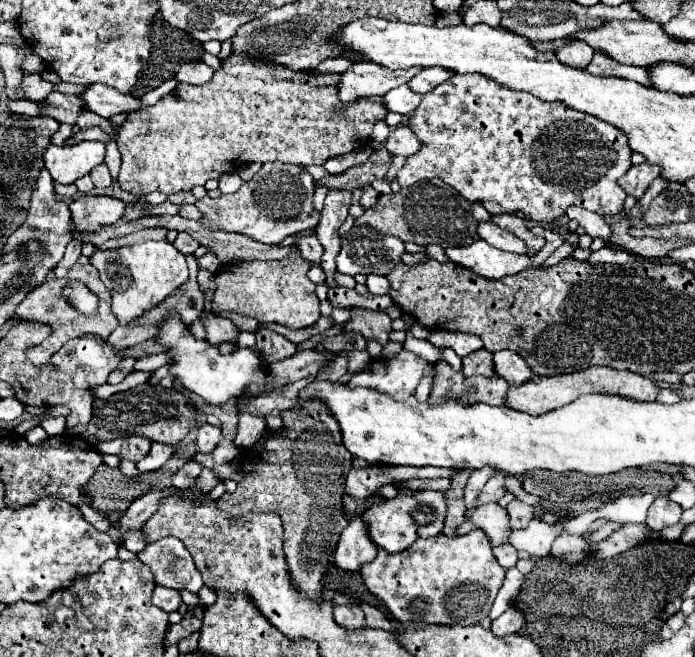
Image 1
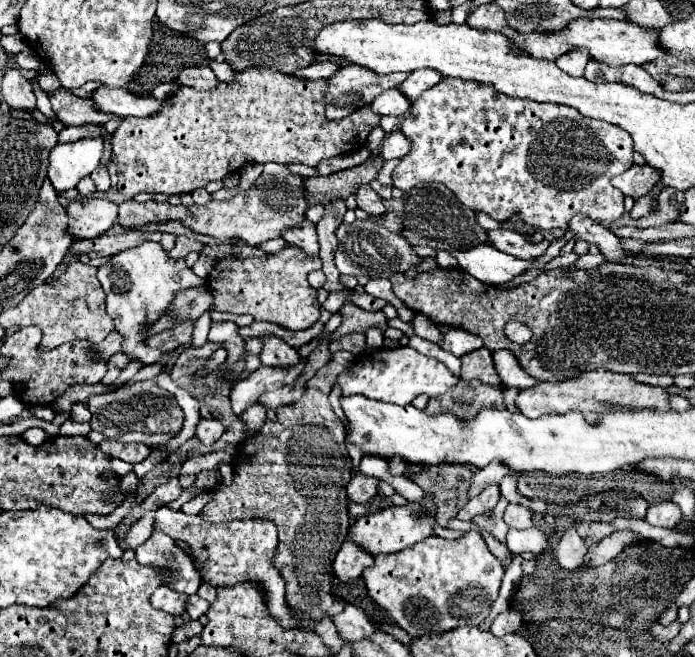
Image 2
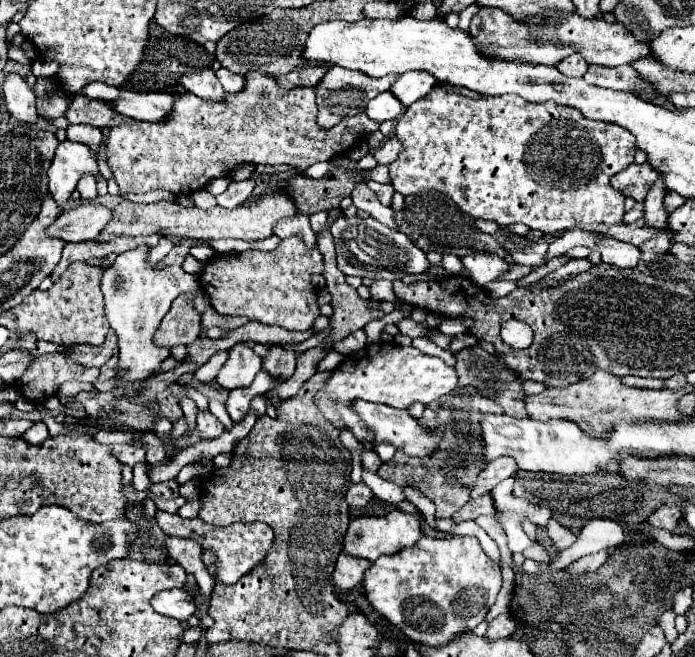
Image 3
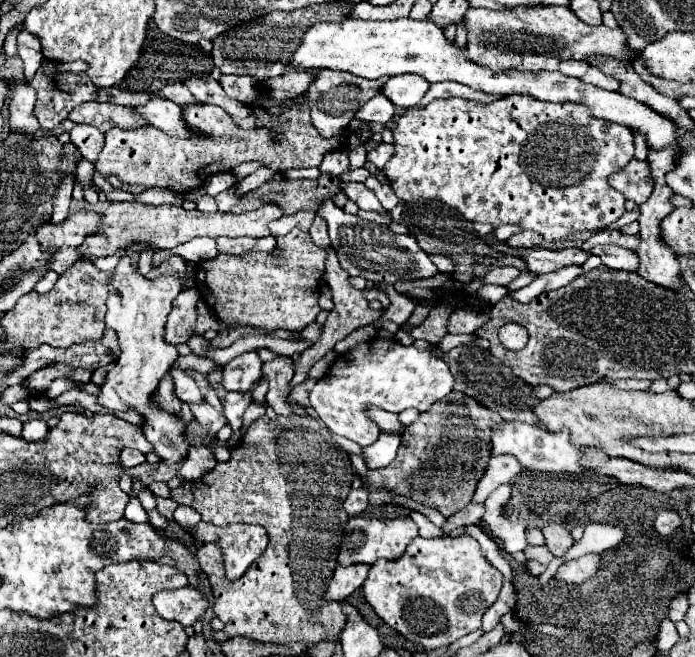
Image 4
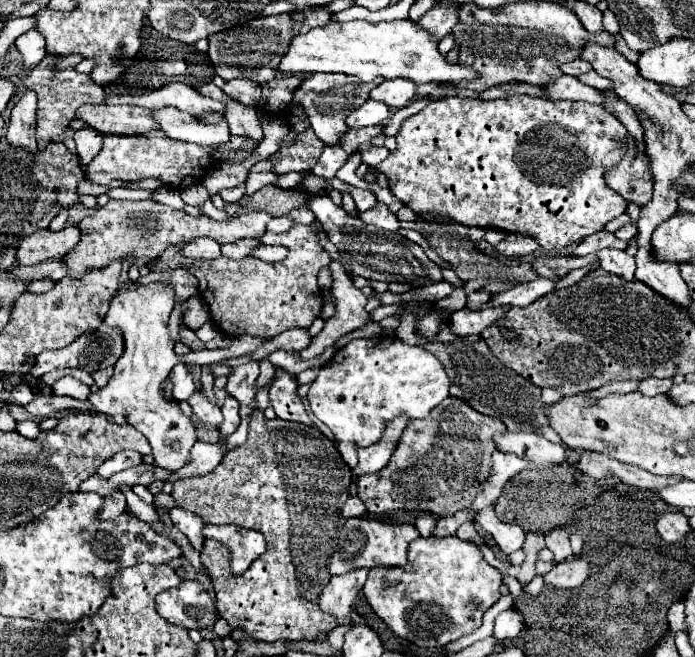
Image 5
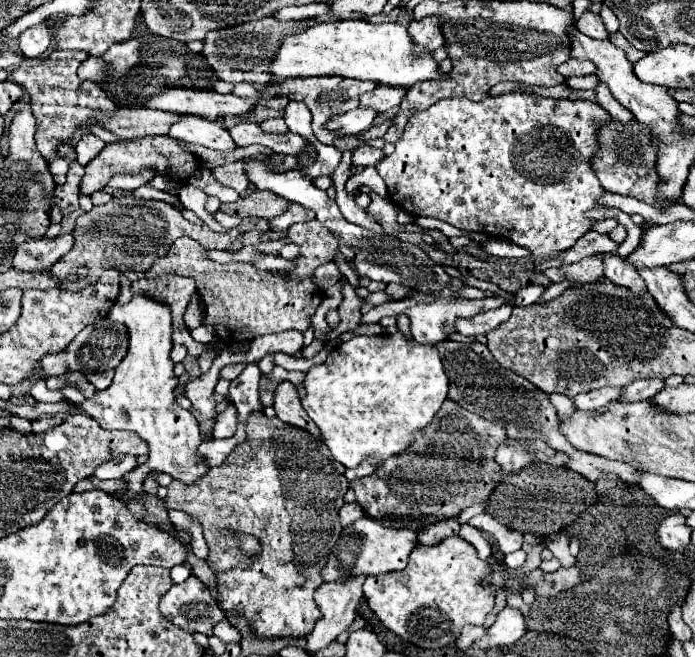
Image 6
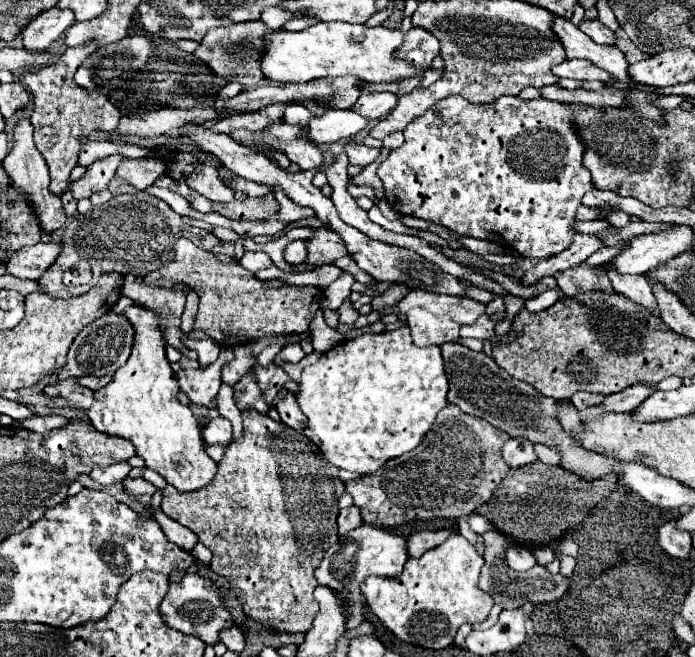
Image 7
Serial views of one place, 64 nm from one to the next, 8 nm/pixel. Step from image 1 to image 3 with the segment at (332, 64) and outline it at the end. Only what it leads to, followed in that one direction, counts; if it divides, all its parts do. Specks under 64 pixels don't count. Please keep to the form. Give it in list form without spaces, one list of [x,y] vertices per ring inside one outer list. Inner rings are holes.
[[[316,64],[316,66],[304,66],[304,68],[296,68],[294,72],[280,76],[278,82],[284,88],[294,88],[294,86],[316,86],[318,80],[328,72],[328,66]]]

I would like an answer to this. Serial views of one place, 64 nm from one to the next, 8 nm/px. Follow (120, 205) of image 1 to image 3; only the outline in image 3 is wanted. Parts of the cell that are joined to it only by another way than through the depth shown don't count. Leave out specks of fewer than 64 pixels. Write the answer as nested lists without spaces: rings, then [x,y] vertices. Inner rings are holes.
[[[82,202],[60,216],[52,228],[48,228],[54,236],[60,236],[66,242],[84,242],[94,240],[104,226],[110,222],[112,210],[104,204],[96,202]]]

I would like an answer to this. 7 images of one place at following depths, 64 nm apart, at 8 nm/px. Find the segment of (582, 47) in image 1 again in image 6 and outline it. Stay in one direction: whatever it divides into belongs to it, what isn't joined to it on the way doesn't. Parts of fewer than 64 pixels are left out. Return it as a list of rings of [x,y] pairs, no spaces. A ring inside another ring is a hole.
[[[570,58],[566,64],[560,64],[556,68],[562,76],[570,78],[570,76],[586,76],[586,74],[594,74],[596,68],[592,62],[586,62],[586,60],[576,60],[576,58]]]

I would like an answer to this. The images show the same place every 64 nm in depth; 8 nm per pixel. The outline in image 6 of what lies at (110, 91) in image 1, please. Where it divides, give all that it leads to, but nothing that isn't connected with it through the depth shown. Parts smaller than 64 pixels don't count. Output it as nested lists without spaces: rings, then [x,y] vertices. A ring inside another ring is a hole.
[[[180,114],[176,124],[170,126],[168,136],[188,142],[188,144],[200,144],[206,148],[230,152],[236,148],[236,144],[222,124],[224,124],[224,118],[218,118],[212,122],[212,120],[206,120],[200,116]]]

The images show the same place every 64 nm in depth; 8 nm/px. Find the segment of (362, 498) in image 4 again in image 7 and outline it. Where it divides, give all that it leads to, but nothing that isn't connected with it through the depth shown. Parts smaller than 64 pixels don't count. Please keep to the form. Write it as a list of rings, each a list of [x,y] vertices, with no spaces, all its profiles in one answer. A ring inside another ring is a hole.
[[[348,506],[348,508],[342,508],[340,510],[340,516],[338,516],[338,532],[344,536],[348,534],[352,528],[360,526],[362,524],[362,514],[356,506]]]

